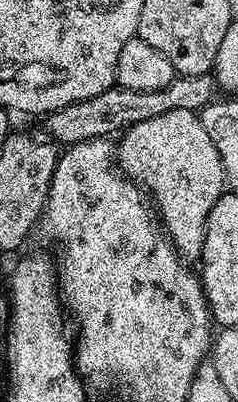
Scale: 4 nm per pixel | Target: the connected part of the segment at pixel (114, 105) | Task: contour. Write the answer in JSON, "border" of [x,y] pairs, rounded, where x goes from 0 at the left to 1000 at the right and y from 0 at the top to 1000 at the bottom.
{"border":[[[739,187],[710,214],[676,224],[542,224],[471,214],[424,224],[391,244],[357,244],[319,259],[239,271],[193,291],[193,336],[252,363],[336,358],[361,348],[483,343],[576,313],[576,303],[613,303],[626,294],[664,294],[672,284],[710,284],[710,274],[794,274],[832,281],[908,246],[912,211],[899,187],[761,189]]]}

